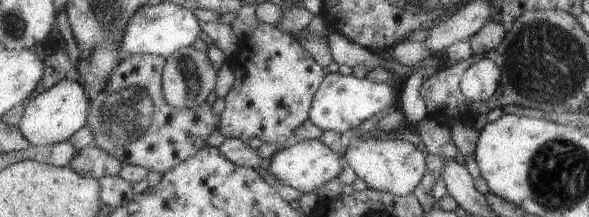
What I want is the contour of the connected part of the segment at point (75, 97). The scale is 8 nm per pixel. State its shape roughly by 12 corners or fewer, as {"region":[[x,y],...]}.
{"region":[[76,77],[36,93],[19,128],[30,145],[70,140],[91,100]]}

